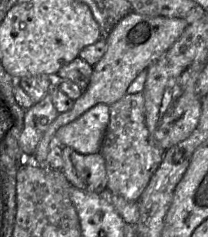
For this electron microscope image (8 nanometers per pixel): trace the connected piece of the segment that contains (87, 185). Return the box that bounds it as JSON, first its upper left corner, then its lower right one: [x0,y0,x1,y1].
[61,146,107,193]

